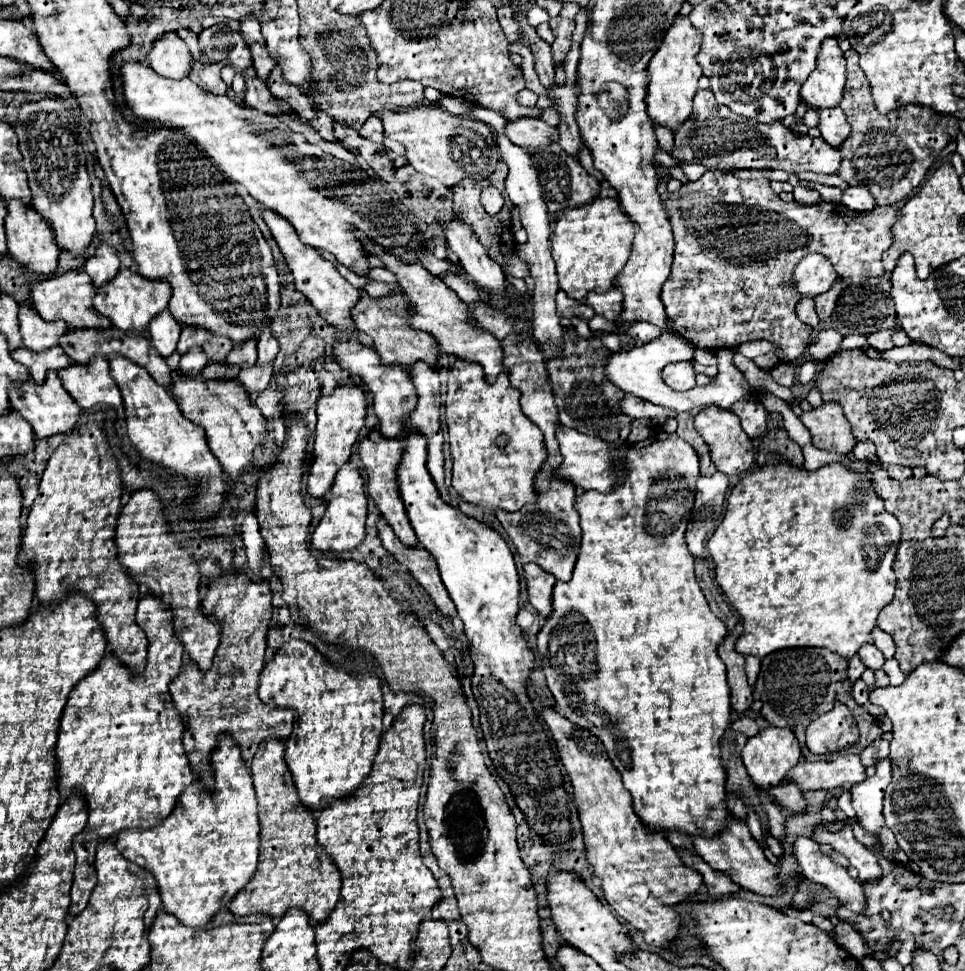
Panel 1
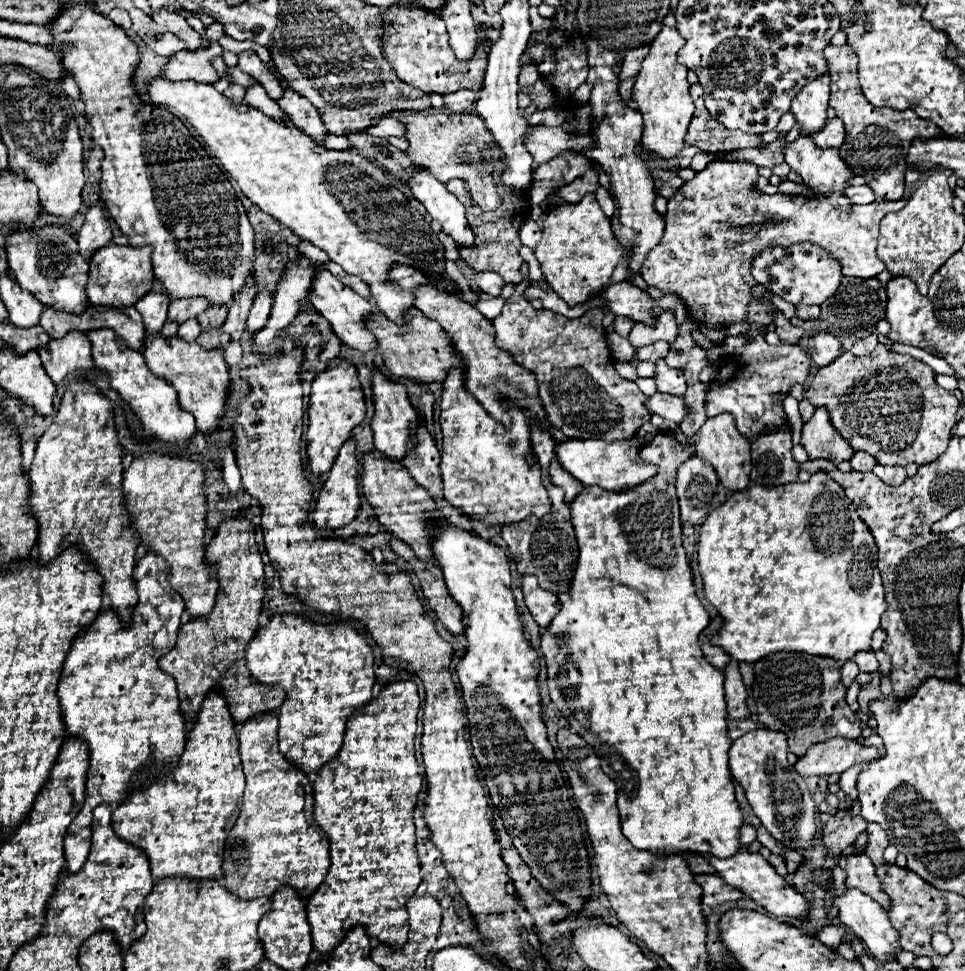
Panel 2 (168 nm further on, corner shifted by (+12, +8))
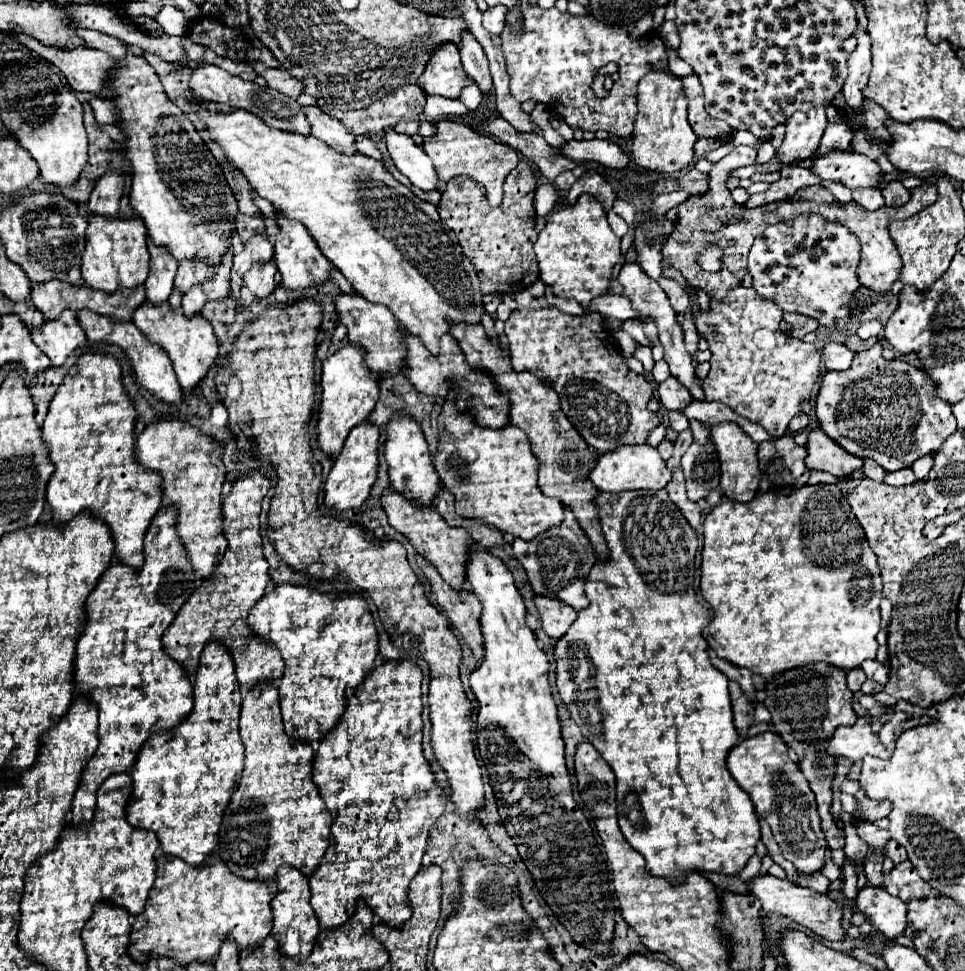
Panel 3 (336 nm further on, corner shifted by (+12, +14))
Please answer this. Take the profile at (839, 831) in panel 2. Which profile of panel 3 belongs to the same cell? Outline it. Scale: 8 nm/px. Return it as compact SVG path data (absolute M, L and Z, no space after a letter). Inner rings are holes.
M860 790L856 794L856 798L858 798L858 806L860 806L860 816L862 816L860 820L864 820L864 822L874 822L874 820L887 817L892 809L888 800L872 800L872 798L868 798L868 794L864 790Z

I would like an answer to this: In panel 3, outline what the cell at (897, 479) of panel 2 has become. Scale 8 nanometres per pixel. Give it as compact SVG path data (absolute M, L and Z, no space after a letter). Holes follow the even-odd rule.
M904 468L904 470L896 470L896 472L888 472L884 482L888 486L906 486L906 484L912 484L916 482L916 476L910 468Z

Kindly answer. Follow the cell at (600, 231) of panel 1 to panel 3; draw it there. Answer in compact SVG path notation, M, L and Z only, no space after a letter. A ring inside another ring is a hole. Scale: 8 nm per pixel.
M584 194L574 206L560 208L548 216L544 230L534 242L540 266L540 280L552 288L554 296L576 300L582 308L608 292L612 268L620 258L620 238L612 232L606 212L594 196Z

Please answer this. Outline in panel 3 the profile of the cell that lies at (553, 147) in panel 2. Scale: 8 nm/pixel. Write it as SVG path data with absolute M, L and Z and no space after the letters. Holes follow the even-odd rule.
M572 140L566 142L564 148L560 148L560 152L572 160L572 156L580 156L580 160L594 160L600 162L608 168L616 168L616 170L624 170L630 168L630 156L612 140Z

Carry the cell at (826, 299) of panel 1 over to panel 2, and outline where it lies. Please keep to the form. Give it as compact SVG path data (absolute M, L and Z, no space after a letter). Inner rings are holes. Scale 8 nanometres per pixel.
M798 304L796 306L796 316L802 320L812 320L820 316L820 306L806 306L806 304Z

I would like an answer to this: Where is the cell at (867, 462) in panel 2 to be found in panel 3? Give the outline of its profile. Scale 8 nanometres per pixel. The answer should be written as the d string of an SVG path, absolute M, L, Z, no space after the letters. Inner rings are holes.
M866 458L864 460L864 470L862 470L864 474L866 474L866 478L872 478L874 482L882 482L884 480L884 470L882 470L882 466L878 466L876 462L872 462L870 458Z

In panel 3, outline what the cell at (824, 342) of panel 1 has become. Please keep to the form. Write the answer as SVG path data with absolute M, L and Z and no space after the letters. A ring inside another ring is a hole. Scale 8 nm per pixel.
M828 342L822 350L822 362L826 370L848 370L848 366L852 364L852 358L854 358L854 352L850 352L844 344Z

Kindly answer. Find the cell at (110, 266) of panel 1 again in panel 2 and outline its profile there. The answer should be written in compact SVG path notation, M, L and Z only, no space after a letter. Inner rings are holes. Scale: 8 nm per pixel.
M92 206L88 210L84 226L78 232L76 240L78 240L78 246L80 246L80 254L86 260L90 260L96 250L100 250L102 246L112 242L112 230L110 230L100 206Z

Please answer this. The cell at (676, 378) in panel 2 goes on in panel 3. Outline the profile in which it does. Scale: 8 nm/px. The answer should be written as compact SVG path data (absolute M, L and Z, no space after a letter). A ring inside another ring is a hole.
M672 376L658 386L658 398L662 408L674 410L674 412L682 412L692 402L692 396L688 394L688 390Z

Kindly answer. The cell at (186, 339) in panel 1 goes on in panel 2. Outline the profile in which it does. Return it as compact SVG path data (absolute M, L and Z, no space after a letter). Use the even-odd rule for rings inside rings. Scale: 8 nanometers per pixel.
M182 298L182 300L172 300L168 306L168 320L174 320L178 324L198 318L204 310L208 308L208 300L204 298Z

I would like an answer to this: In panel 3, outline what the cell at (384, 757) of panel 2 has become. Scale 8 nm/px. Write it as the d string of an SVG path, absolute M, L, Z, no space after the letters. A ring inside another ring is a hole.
M386 660L386 662L392 662L392 664L382 664L382 666L374 668L368 674L368 678L364 678L364 682L360 686L356 686L352 690L346 690L346 710L344 710L340 722L328 734L328 738L324 738L320 742L318 752L314 756L312 778L314 778L314 784L318 786L318 790L320 790L320 796L324 798L324 802L328 806L328 812L332 814L330 846L328 846L320 866L310 876L312 908L318 916L318 922L320 922L322 929L334 928L334 926L344 924L352 916L352 910L354 910L358 898L362 898L384 924L388 924L388 926L404 924L412 916L412 908L410 908L410 902L408 902L408 884L418 874L418 870L422 868L422 854L426 850L426 840L430 836L430 828L434 826L434 822L438 820L438 816L444 812L444 806L446 806L444 796L438 796L442 788L438 786L436 776L434 776L428 760L422 754L422 726L424 726L424 722L422 722L422 694L420 694L422 670L420 670L418 664L414 664L410 660Z

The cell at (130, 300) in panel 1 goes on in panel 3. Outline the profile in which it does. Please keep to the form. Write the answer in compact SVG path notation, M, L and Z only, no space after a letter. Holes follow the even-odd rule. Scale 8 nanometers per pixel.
M90 214L86 230L86 250L82 254L82 278L88 286L102 292L116 292L120 288L136 288L148 278L148 248L146 226L138 216L132 218L104 218Z

